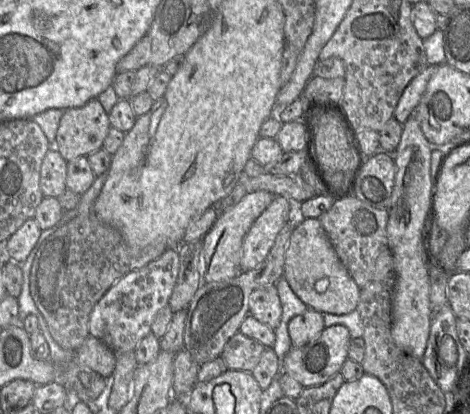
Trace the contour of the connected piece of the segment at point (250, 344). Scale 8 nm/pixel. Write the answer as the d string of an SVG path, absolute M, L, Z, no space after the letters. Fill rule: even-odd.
M238 331L225 345L220 357L227 370L252 372L265 348L259 341Z

